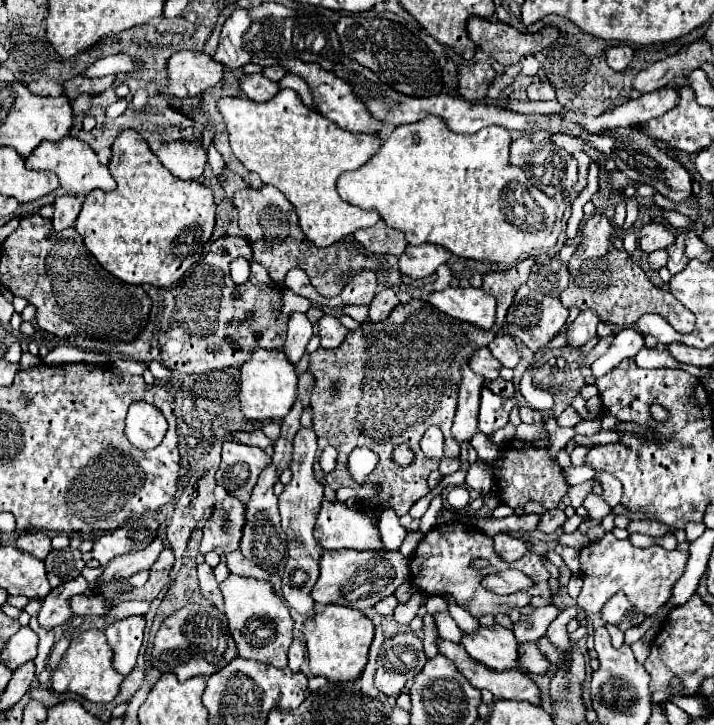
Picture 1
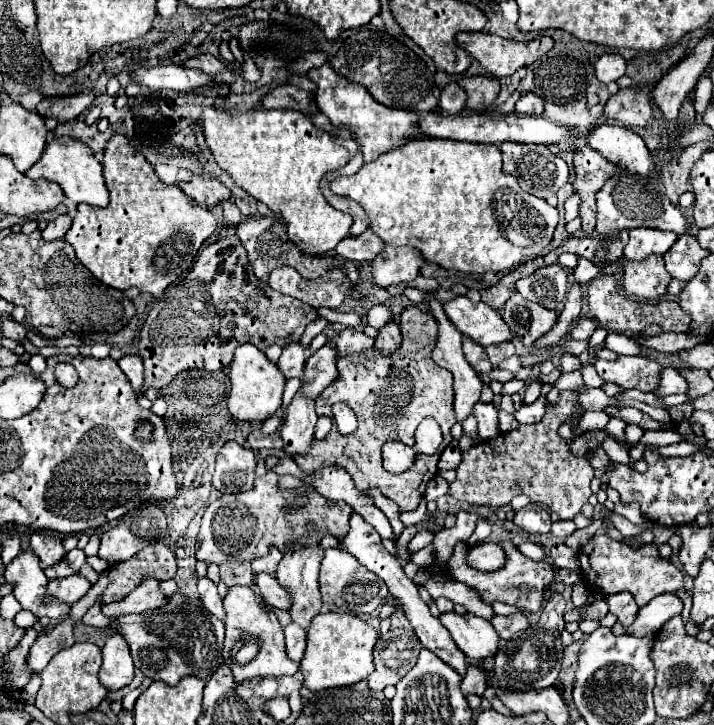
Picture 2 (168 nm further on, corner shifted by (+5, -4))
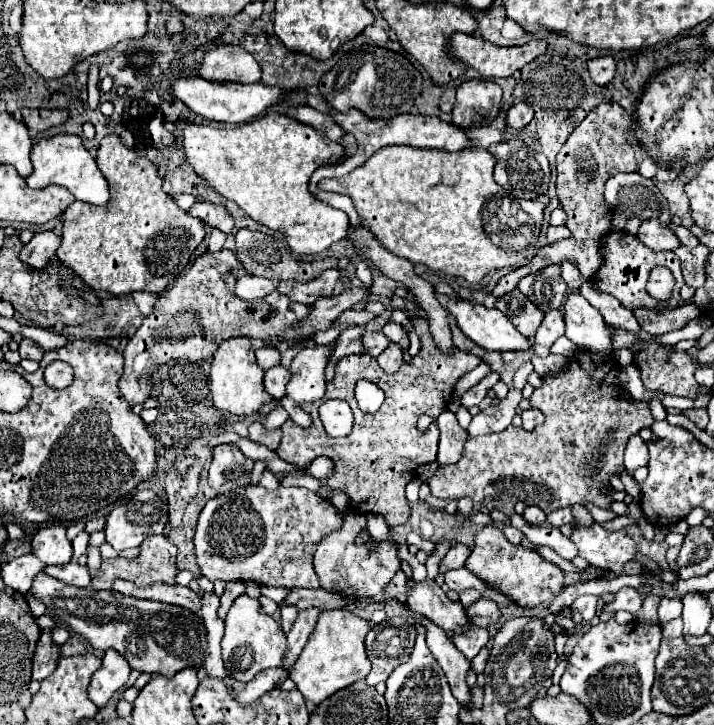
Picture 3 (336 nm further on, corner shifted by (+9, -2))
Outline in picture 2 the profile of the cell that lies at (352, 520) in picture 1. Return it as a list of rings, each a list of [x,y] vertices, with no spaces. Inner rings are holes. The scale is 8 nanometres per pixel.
[[[354,513],[352,519],[350,519],[350,531],[348,531],[348,535],[346,535],[344,539],[340,539],[340,543],[342,543],[342,549],[346,549],[348,553],[352,553],[364,567],[368,567],[368,571],[376,573],[376,575],[388,585],[390,595],[394,595],[394,597],[400,601],[400,607],[404,609],[404,613],[406,613],[410,625],[414,627],[414,631],[416,631],[418,639],[420,639],[420,643],[422,643],[426,649],[430,649],[432,653],[436,653],[436,655],[438,655],[446,665],[450,665],[460,677],[464,677],[464,675],[466,675],[466,667],[468,667],[468,663],[466,663],[466,659],[464,659],[464,653],[452,643],[452,639],[448,639],[448,631],[444,631],[444,625],[442,625],[436,617],[432,617],[428,605],[422,601],[422,597],[420,597],[420,593],[418,593],[418,587],[406,577],[406,573],[404,573],[400,561],[398,561],[396,557],[392,557],[392,555],[384,549],[382,539],[380,539],[380,535],[376,533],[376,529],[374,529],[370,523],[366,523],[358,513]]]

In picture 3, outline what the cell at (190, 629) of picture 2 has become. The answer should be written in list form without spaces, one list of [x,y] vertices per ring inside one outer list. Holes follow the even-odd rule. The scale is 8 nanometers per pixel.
[[[38,573],[34,577],[30,597],[42,601],[50,613],[56,613],[58,621],[64,621],[74,633],[82,635],[94,649],[106,651],[108,647],[114,647],[122,657],[128,659],[132,669],[162,677],[174,677],[174,673],[186,667],[202,667],[206,627],[196,613],[184,607],[158,601],[132,601],[130,597],[110,589],[76,589],[52,577],[46,577],[46,573]],[[68,599],[70,607],[66,607]]]

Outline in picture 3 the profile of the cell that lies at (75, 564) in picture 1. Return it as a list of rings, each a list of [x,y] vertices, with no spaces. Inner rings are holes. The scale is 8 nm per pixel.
[[[86,531],[78,533],[78,535],[76,535],[76,539],[72,541],[72,547],[74,547],[74,555],[72,555],[72,563],[76,563],[76,561],[78,561],[78,557],[86,553],[86,547],[88,547],[88,533],[86,533]]]

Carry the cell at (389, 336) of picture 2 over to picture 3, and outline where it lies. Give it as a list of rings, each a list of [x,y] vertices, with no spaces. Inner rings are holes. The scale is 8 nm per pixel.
[[[390,343],[380,355],[378,355],[378,363],[380,363],[380,367],[384,369],[384,371],[388,371],[388,373],[394,373],[400,365],[402,365],[402,349],[400,349],[400,345],[398,343]]]

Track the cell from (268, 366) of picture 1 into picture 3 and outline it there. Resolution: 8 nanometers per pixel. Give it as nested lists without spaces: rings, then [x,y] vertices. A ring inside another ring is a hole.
[[[234,337],[220,343],[212,359],[210,383],[212,383],[214,407],[224,413],[254,415],[260,411],[262,405],[272,403],[272,395],[264,389],[264,369],[256,363],[254,347],[248,337]]]

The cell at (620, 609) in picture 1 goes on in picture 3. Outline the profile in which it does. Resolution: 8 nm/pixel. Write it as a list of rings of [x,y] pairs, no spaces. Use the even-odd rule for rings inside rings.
[[[622,587],[622,589],[614,595],[614,599],[604,605],[604,611],[610,611],[610,613],[628,611],[628,613],[636,615],[638,609],[640,609],[640,605],[642,605],[642,599],[640,599],[640,595],[636,593],[636,589],[632,589],[632,587]]]

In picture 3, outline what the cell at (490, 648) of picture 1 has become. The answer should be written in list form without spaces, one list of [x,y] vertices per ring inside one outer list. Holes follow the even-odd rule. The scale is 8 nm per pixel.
[[[426,579],[424,583],[416,583],[414,589],[408,593],[406,603],[412,611],[442,627],[448,637],[454,637],[458,629],[468,629],[472,625],[462,603],[450,601],[446,593],[430,579]]]

